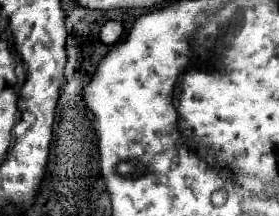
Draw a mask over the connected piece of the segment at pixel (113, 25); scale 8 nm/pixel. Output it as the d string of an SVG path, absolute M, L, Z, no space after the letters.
M109 20L107 24L103 24L99 36L101 36L101 40L103 40L105 44L115 44L115 42L119 42L121 36L123 36L123 26L121 26L121 22Z

